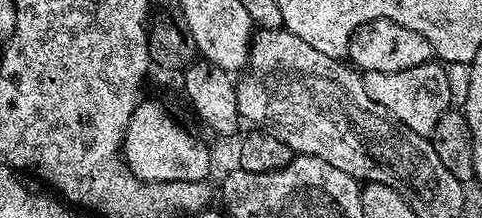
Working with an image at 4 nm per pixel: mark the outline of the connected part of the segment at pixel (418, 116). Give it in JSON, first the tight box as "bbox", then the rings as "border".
{"bbox":[362,62,451,138],"border":[[[431,62],[399,72],[368,72],[362,76],[362,81],[372,102],[380,105],[393,119],[408,126],[408,130],[416,130],[416,134],[430,138],[436,122],[451,107],[450,76],[445,70],[441,63]]]}

